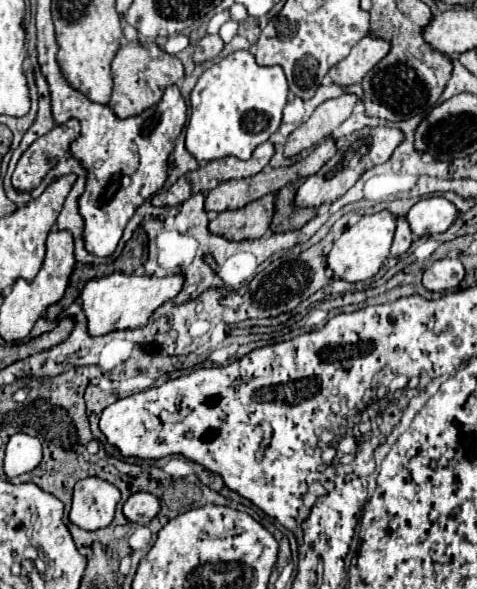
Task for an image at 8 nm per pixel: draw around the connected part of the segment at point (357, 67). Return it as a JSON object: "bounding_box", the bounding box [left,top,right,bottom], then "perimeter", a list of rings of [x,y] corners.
{"bounding_box":[328,35,392,85],"perimeter":[[[368,35],[368,37],[360,39],[360,41],[352,47],[350,55],[348,55],[344,61],[336,63],[336,65],[328,71],[328,75],[330,75],[332,81],[338,83],[338,85],[360,83],[360,81],[364,79],[364,75],[366,75],[370,69],[374,69],[380,59],[384,59],[384,57],[388,55],[390,47],[392,47],[392,45],[390,45],[386,39],[376,39],[376,37],[370,37],[370,35]]]}

